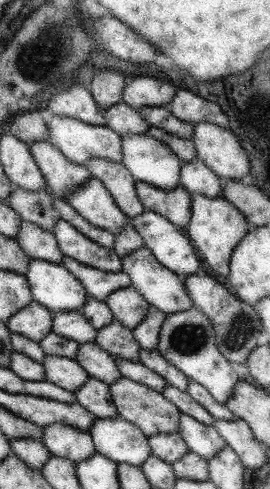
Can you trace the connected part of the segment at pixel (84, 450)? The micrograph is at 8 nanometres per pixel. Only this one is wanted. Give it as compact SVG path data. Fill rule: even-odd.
M62 423L43 427L41 443L46 446L51 455L66 458L74 464L95 452L89 432Z

